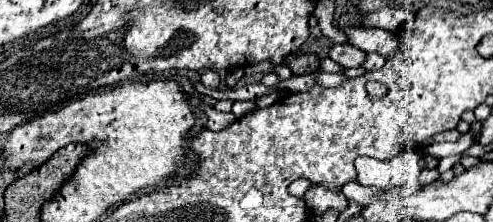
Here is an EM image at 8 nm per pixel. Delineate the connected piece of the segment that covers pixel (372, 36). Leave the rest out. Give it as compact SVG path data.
M355 27L355 29L345 29L345 33L349 35L351 45L355 45L361 51L367 51L367 53L373 51L373 53L387 57L387 55L393 55L399 49L399 37L393 31Z

